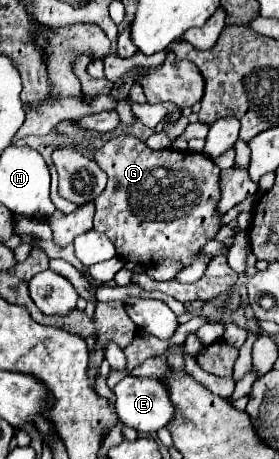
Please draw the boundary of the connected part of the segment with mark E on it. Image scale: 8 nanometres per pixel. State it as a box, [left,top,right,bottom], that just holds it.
[113,376,173,434]

